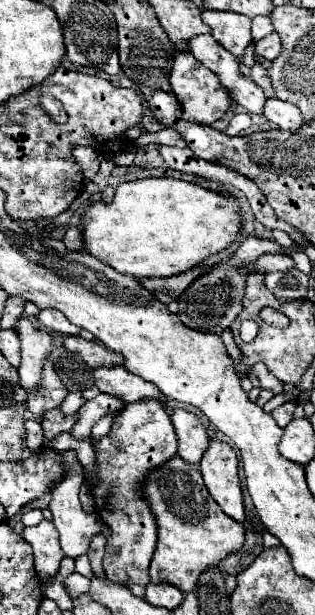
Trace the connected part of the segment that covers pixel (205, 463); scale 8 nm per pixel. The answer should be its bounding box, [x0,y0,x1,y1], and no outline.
[200,440,244,522]

